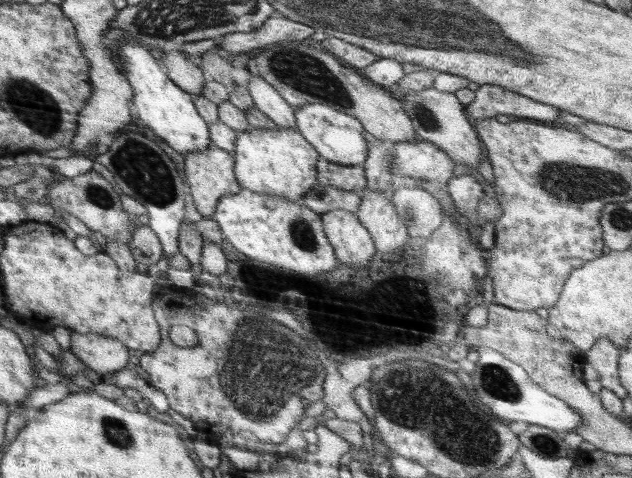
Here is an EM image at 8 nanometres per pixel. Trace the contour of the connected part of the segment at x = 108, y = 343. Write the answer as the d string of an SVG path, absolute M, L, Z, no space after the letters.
M72 333L69 350L88 370L102 376L126 368L131 358L128 347L121 340L94 333Z

